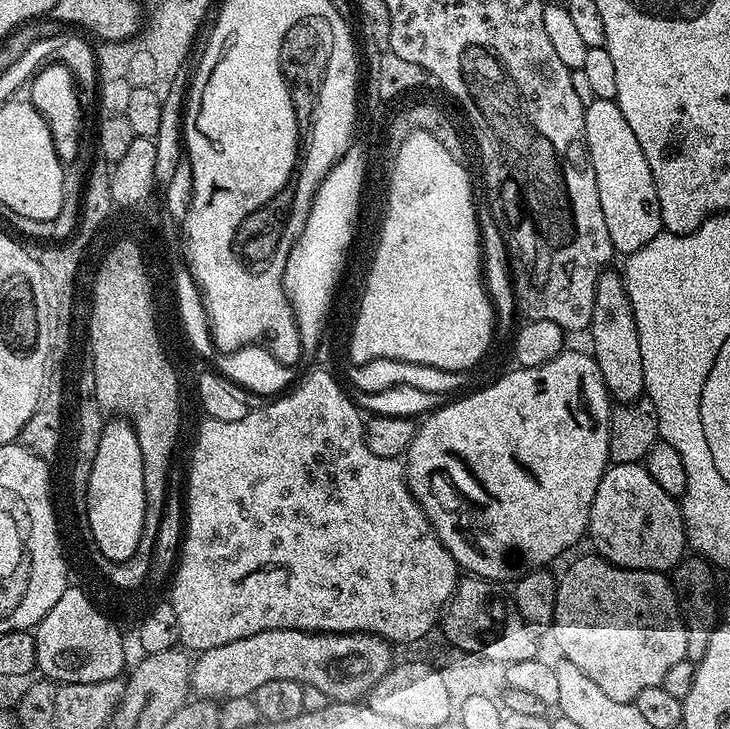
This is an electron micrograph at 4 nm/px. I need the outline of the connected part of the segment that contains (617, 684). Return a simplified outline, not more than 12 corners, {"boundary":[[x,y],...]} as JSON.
{"boundary":[[580,556],[550,631],[614,702],[687,660],[665,573]]}

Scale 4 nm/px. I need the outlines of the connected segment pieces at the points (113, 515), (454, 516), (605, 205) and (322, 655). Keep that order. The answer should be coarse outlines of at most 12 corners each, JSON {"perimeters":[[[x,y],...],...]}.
{"perimeters":[[[109,419],[90,466],[88,518],[115,564],[142,538],[142,450]],[[565,350],[445,403],[406,453],[465,573],[585,539],[614,409]],[[615,100],[584,137],[613,249],[662,230],[650,162]],[[266,630],[195,657],[200,698],[265,682],[356,702],[394,666],[368,632]]]}

